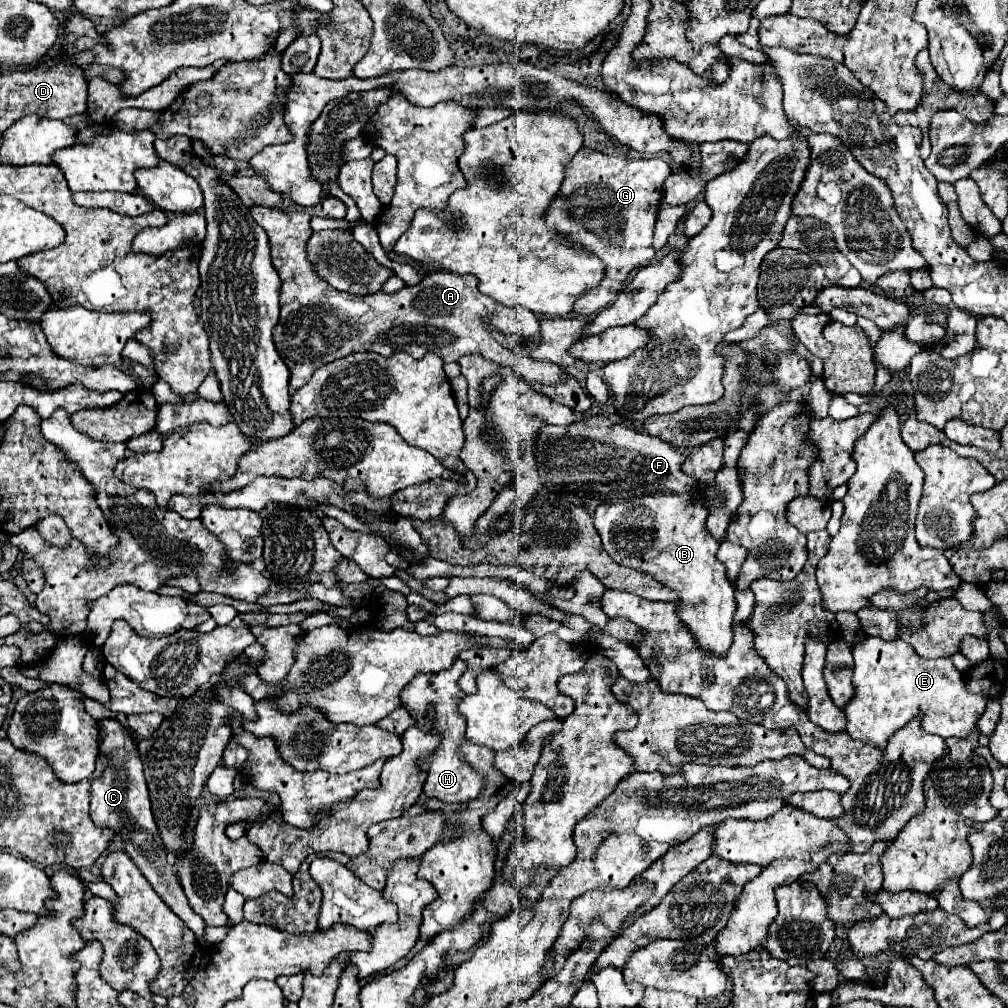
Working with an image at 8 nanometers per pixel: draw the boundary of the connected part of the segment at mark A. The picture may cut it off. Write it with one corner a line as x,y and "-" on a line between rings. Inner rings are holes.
252,206
250,214
268,234
272,266
282,282
280,320
274,328
274,344
292,372
290,384
294,388
304,386
314,370
318,370
322,364
366,348
382,356
390,356
392,352
402,350
412,358
422,358
426,352
434,352
444,362
456,362
460,356
476,352
492,362
514,368
526,382
556,382
560,378
562,372
558,366
550,362
536,362
498,344
492,338
492,334
482,326
482,320
490,320
492,326
504,334
522,332
526,344
534,344
538,340
540,322
538,316
526,308
508,308
482,294
478,290
478,278
472,274
460,276
450,272
434,272
424,276
420,284
404,286
394,294
376,292
370,298
352,296
326,286
326,282
314,274
306,258
306,242
312,234
308,212
282,212
266,206
-
330,304
356,304
358,316
338,316
-
364,304
370,304
372,308
384,308
384,314
366,310
-
286,354
294,354
294,358

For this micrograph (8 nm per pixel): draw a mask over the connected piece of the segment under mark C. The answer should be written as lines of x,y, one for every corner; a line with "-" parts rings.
118,720
100,722
100,752
108,756
108,766
104,774
92,782
92,802
90,814
96,826
112,828
124,840
124,850
150,882
154,892
164,900
164,904
204,942
204,920
188,906
188,898
180,886
178,876
174,876
174,866
168,866
166,852
162,850
162,840
152,816
148,788
142,772
142,762
138,758
136,742
130,738
128,730

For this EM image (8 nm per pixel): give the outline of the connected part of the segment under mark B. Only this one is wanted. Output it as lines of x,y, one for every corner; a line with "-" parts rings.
692,492
644,496
636,500
600,504
594,526
602,538
604,550
630,568
652,574
658,582
670,586
682,598
678,616
692,630
704,650
724,654
732,644
732,618
736,610
734,590
726,580
726,568
718,562
718,542
706,530
708,508

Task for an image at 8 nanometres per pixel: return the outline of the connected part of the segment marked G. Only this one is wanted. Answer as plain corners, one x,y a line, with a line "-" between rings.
582,148
570,168
558,198
550,204
546,212
546,224
554,230
574,234
574,240
580,240
586,250
598,254
606,262
606,278
598,290
584,294
574,308
574,314
590,318
598,310
612,304
624,288
624,282
632,270
638,270
656,258
652,248
654,224
658,208
662,204
664,180
672,174
670,166
660,158
624,158
624,156
606,156
592,148

